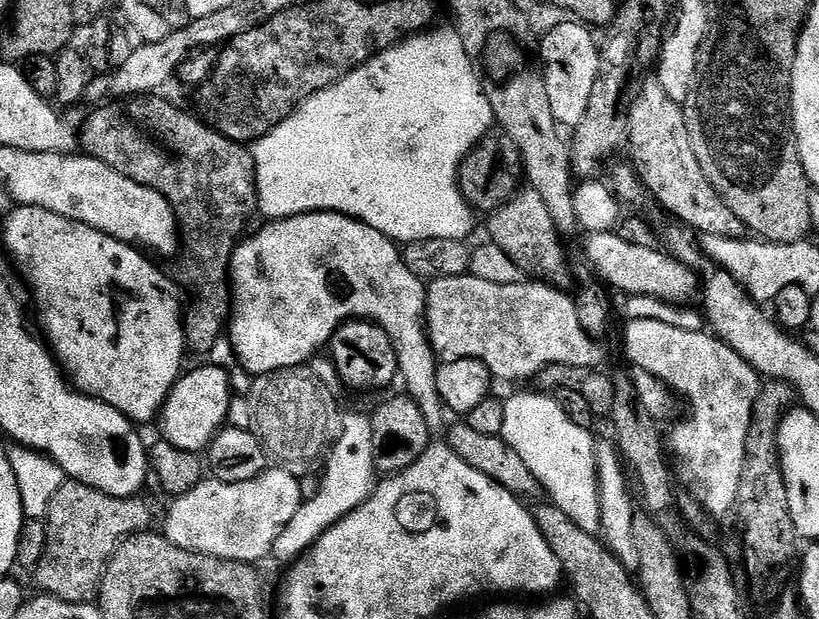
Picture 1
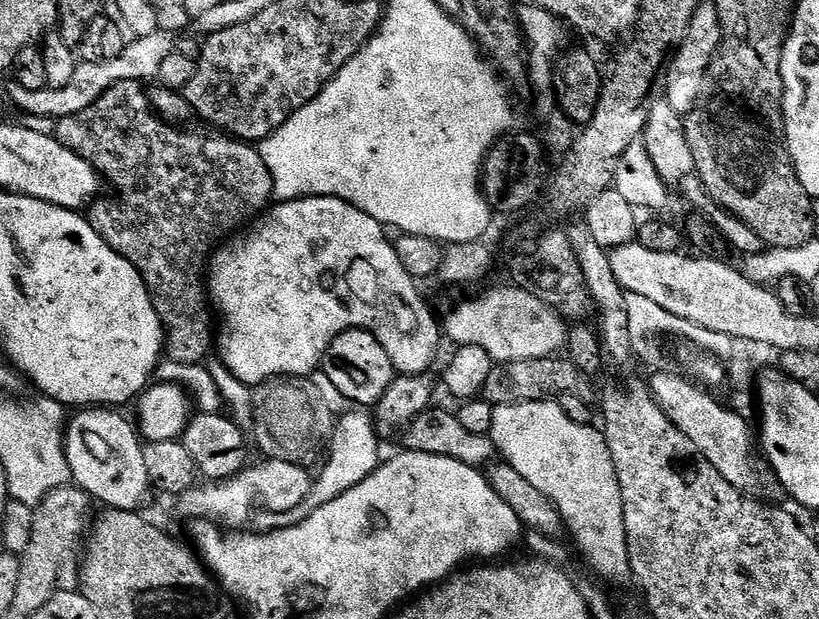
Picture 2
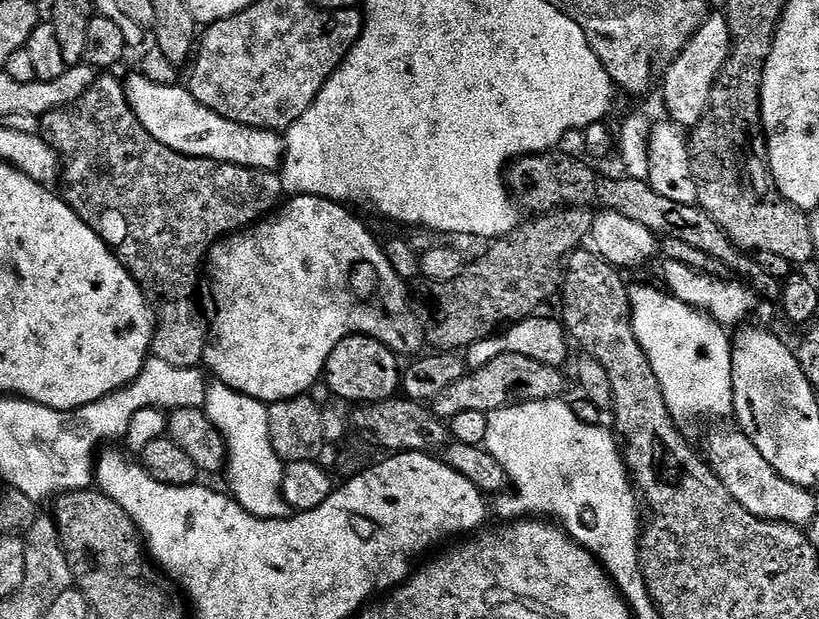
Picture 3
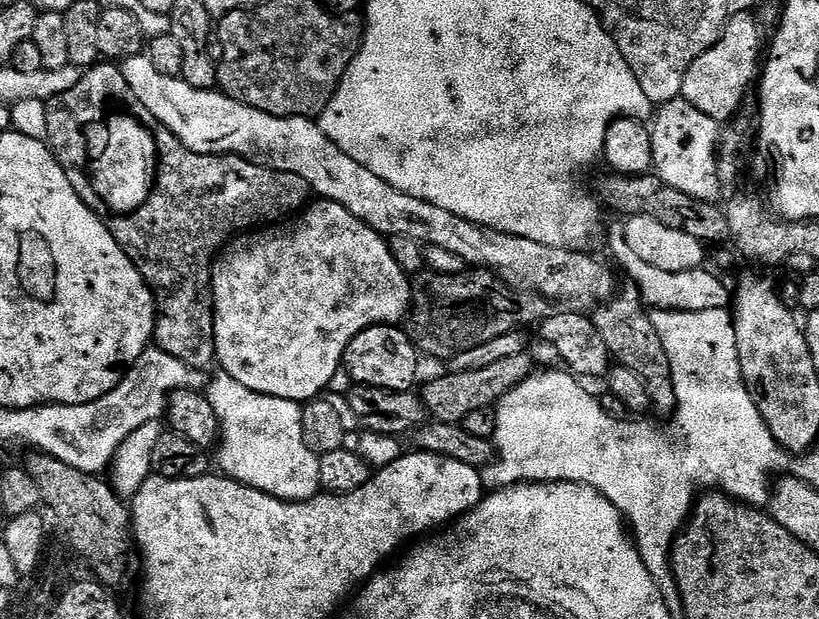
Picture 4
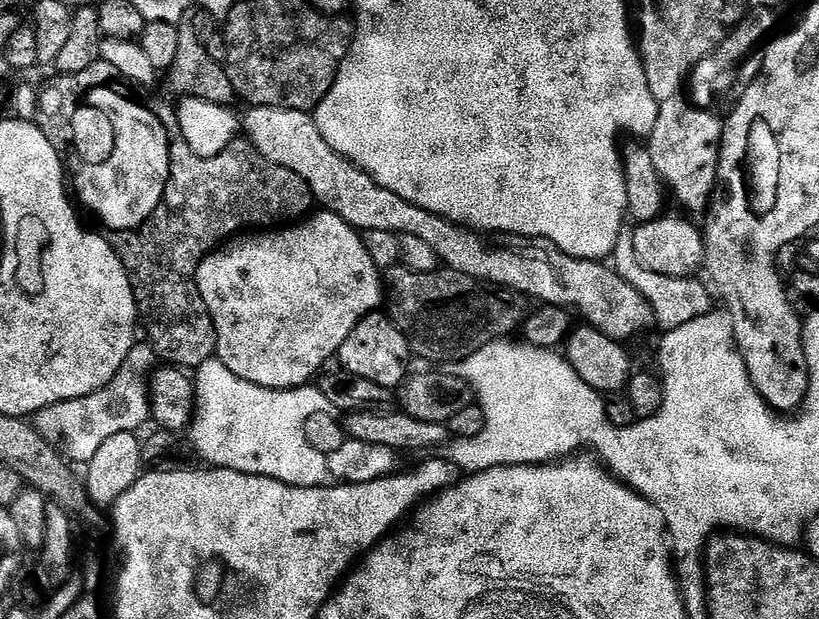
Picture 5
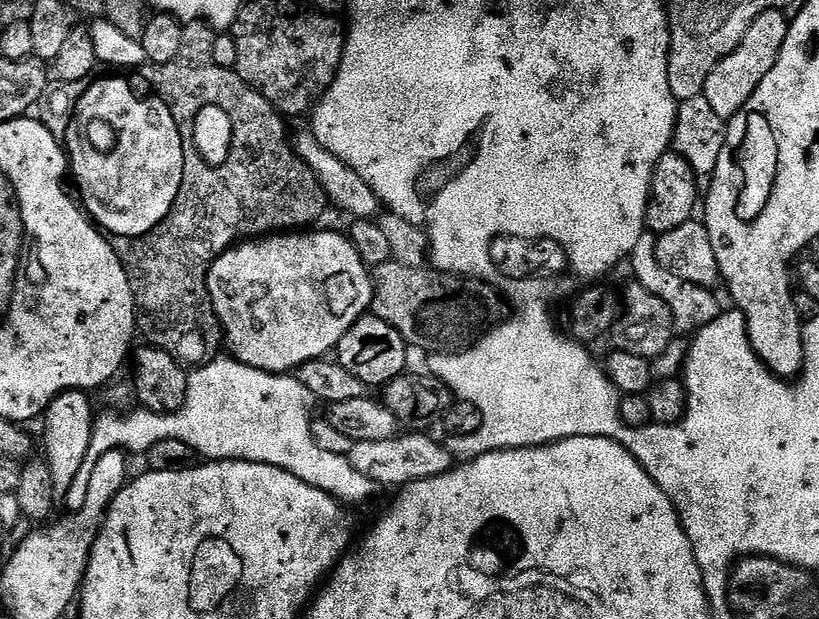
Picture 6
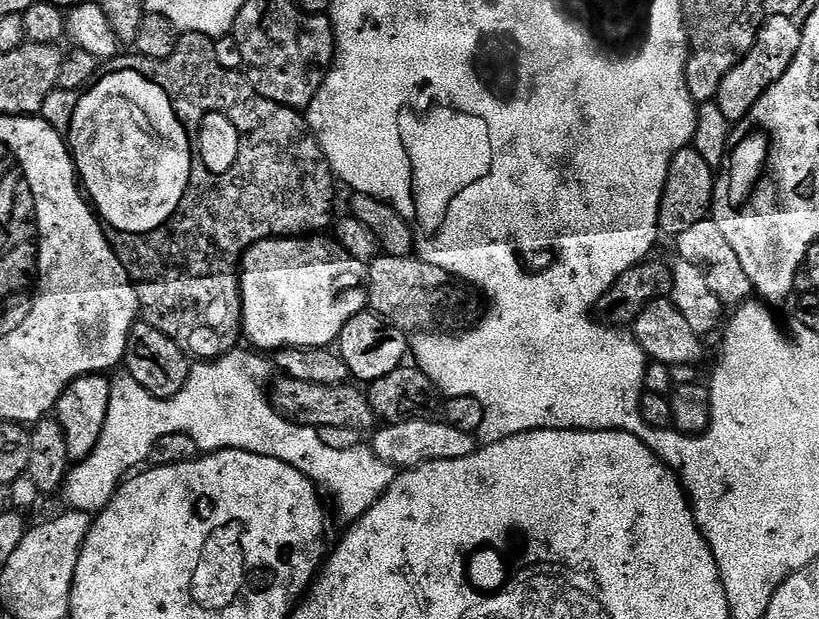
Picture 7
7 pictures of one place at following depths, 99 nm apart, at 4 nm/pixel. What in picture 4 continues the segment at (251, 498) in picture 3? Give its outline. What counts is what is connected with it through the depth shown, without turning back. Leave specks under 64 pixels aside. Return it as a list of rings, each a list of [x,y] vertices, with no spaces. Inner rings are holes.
[[[237,387],[235,389],[235,391],[236,391],[236,393],[234,393],[233,396],[230,397],[229,400],[225,402],[225,404],[222,404],[222,402],[216,404],[216,414],[217,414],[217,416],[220,417],[220,434],[218,437],[218,449],[220,448],[220,468],[219,468],[219,471],[221,473],[223,473],[223,475],[227,476],[228,479],[230,479],[230,480],[237,480],[239,482],[239,484],[245,484],[246,486],[250,486],[254,490],[262,490],[268,496],[277,496],[277,498],[279,498],[280,500],[290,500],[290,501],[295,502],[298,500],[309,499],[309,497],[311,497],[313,495],[313,492],[314,492],[314,489],[312,489],[312,476],[313,476],[313,480],[314,480],[314,473],[317,471],[317,468],[318,468],[318,460],[317,460],[317,457],[316,457],[316,460],[314,457],[312,457],[313,449],[311,447],[309,447],[309,445],[306,443],[306,430],[305,430],[304,426],[302,425],[302,408],[301,408],[301,405],[299,403],[297,403],[297,401],[295,401],[295,400],[287,400],[286,398],[274,398],[273,396],[260,396],[256,392],[248,391],[247,388]]]

